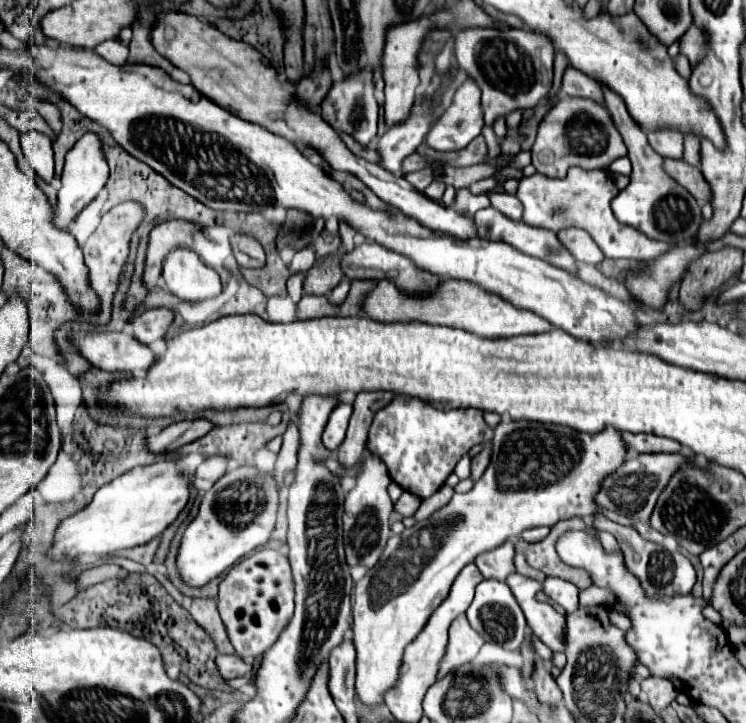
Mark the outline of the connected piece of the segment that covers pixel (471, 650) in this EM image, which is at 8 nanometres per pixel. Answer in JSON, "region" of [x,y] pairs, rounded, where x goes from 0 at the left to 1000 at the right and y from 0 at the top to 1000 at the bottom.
{"region":[[[615,851],[602,867],[602,889],[597,909],[588,920],[586,939],[594,939],[613,923],[631,917],[647,892],[647,881],[629,864],[623,851]]]}

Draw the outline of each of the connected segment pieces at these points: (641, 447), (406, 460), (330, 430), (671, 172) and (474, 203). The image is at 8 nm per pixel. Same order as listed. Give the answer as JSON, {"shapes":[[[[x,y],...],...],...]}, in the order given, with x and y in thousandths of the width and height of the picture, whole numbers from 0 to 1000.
{"shapes":[[[[832,599],[838,618],[857,624],[857,627],[910,627],[913,615],[897,604],[881,604],[881,602],[846,602],[846,599]]],[[[532,546],[521,560],[505,568],[495,593],[492,621],[511,632],[519,643],[521,660],[540,679],[548,679],[562,690],[572,690],[607,654],[618,629],[623,629],[634,615],[653,613],[655,604],[661,604],[661,593],[647,582],[645,566],[591,568],[570,552]]],[[[454,557],[446,566],[446,571],[444,571],[441,582],[438,582],[438,591],[433,596],[433,613],[436,613],[438,621],[452,621],[460,613],[471,568],[473,568],[473,563],[465,560],[465,557]]],[[[891,220],[889,223],[889,234],[891,239],[905,248],[913,259],[918,259],[934,278],[945,278],[945,281],[953,281],[953,261],[950,261],[950,253],[945,250],[945,245],[940,242],[940,237],[924,225],[918,225],[916,220],[913,223],[905,223],[905,220]]],[[[613,261],[610,278],[607,278],[607,289],[613,295],[634,300],[642,289],[650,289],[650,286],[655,286],[653,270],[634,270],[629,261]]]]}

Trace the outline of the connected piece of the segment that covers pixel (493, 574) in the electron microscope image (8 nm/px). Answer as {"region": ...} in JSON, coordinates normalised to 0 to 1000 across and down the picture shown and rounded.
{"region":[[[677,748],[666,759],[645,765],[637,773],[637,781],[639,781],[639,787],[645,790],[647,798],[653,798],[653,801],[672,801],[674,804],[685,790],[690,790],[688,768],[690,768],[688,751]]]}

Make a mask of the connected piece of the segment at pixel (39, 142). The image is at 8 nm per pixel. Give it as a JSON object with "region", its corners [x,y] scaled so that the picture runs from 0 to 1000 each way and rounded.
{"region":[[[52,181],[31,184],[28,203],[34,217],[39,220],[42,231],[50,237],[50,242],[60,250],[71,250],[71,209],[68,209],[68,192]]]}

